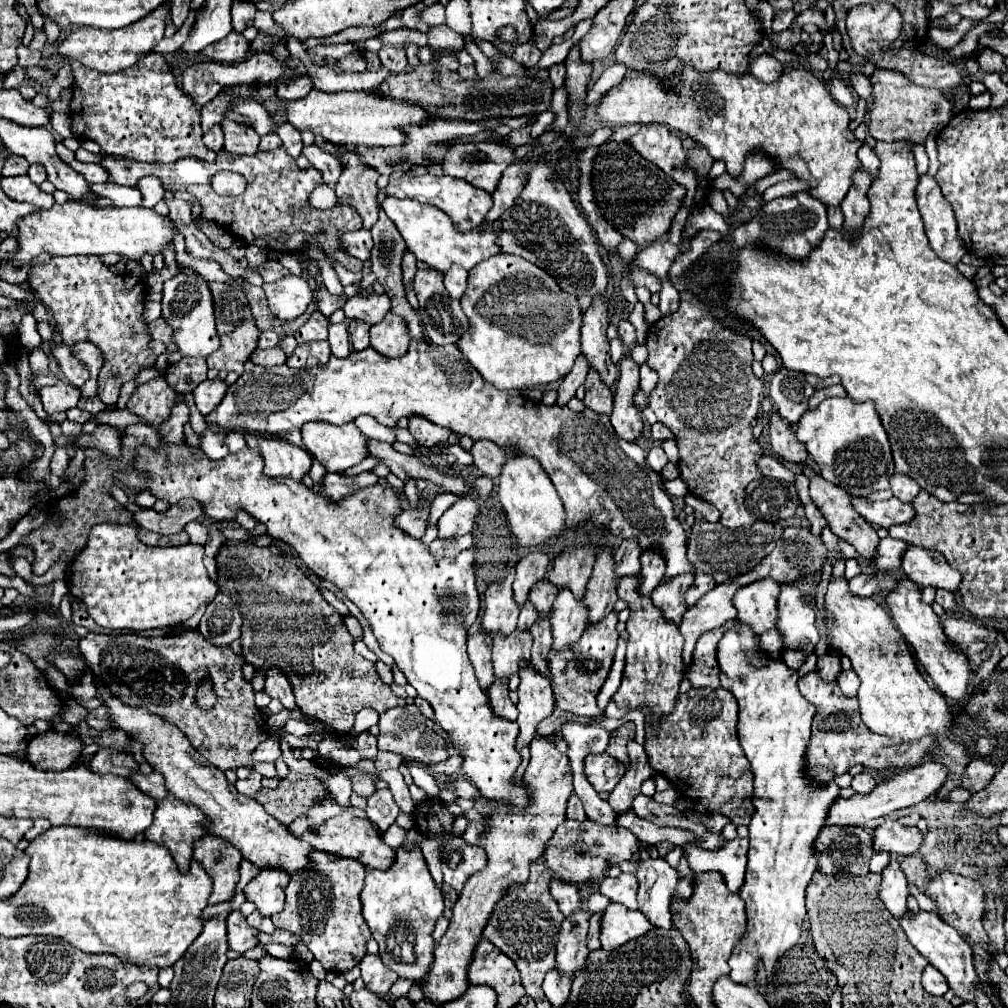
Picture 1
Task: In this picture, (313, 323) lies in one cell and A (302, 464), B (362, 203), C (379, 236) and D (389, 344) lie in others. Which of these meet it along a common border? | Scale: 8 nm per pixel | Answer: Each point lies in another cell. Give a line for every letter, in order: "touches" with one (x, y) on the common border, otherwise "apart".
A: apart
B: apart
C: apart
D: apart

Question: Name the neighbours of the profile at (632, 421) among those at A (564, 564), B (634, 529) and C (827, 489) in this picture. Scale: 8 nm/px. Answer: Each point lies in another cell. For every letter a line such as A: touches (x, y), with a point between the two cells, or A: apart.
A: apart
B: touches (617, 433)
C: apart

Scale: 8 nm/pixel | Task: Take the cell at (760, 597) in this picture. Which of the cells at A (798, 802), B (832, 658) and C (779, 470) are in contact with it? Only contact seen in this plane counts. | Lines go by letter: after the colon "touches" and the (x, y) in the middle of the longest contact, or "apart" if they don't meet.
A: touches (750, 627)
B: apart
C: apart

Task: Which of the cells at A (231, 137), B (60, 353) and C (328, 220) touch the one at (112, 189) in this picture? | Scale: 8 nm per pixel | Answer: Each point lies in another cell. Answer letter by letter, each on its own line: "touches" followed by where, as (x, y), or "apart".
A: apart
B: apart
C: touches (121, 184)

